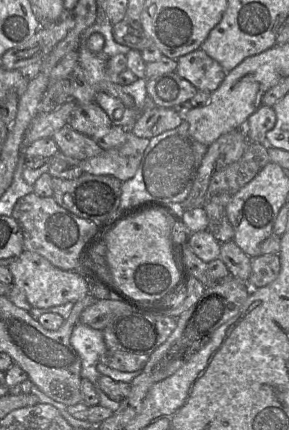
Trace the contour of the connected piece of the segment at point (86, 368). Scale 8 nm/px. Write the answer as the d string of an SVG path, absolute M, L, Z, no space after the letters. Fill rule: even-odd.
M87 294L83 299L72 303L72 309L66 319L73 324L70 342L81 360L81 377L88 379L97 391L105 395L99 386L98 379L101 374L96 368L100 357L107 352L103 333L80 322L81 313L94 301L94 297Z

